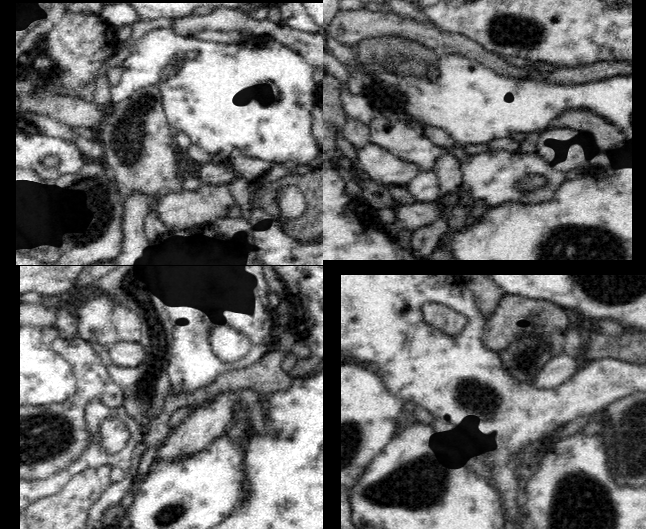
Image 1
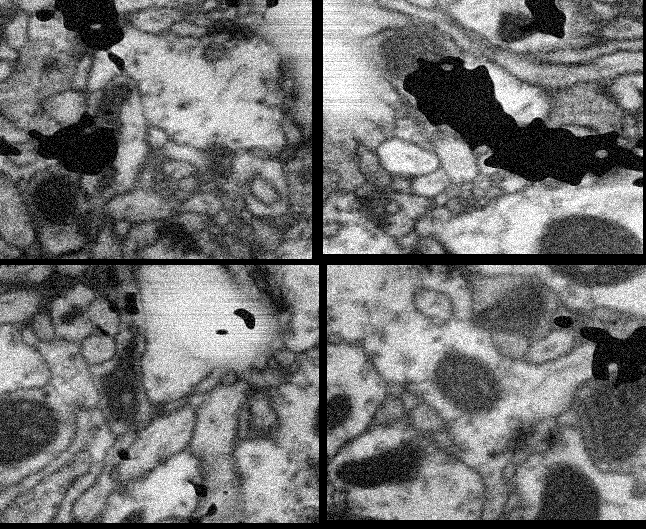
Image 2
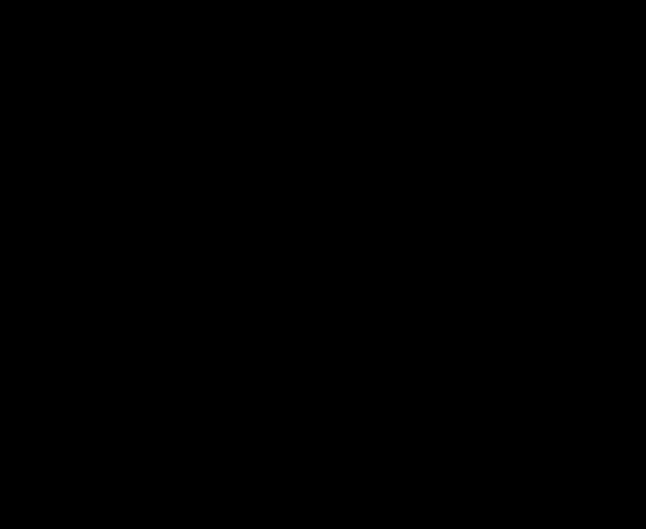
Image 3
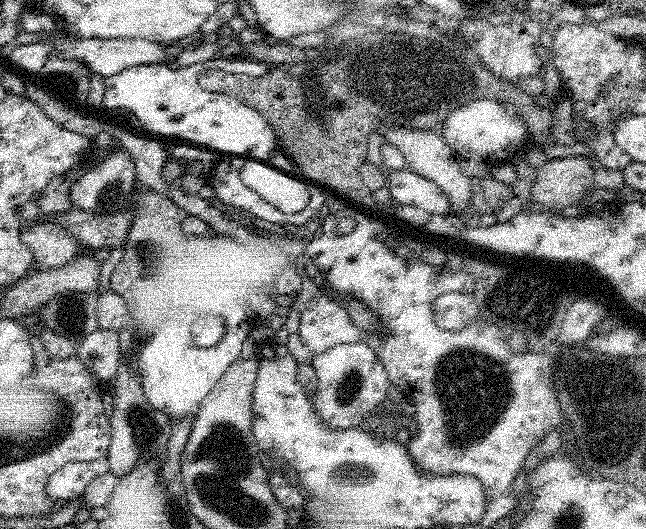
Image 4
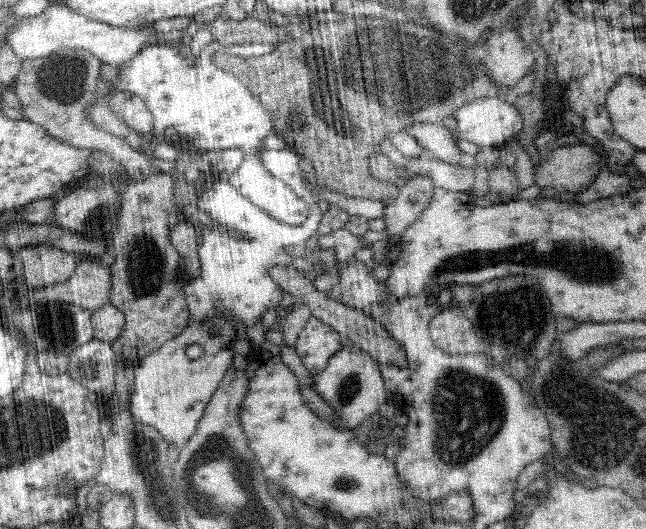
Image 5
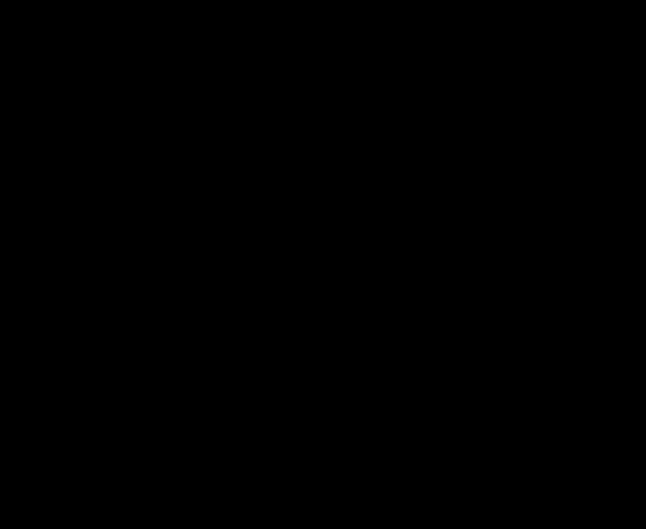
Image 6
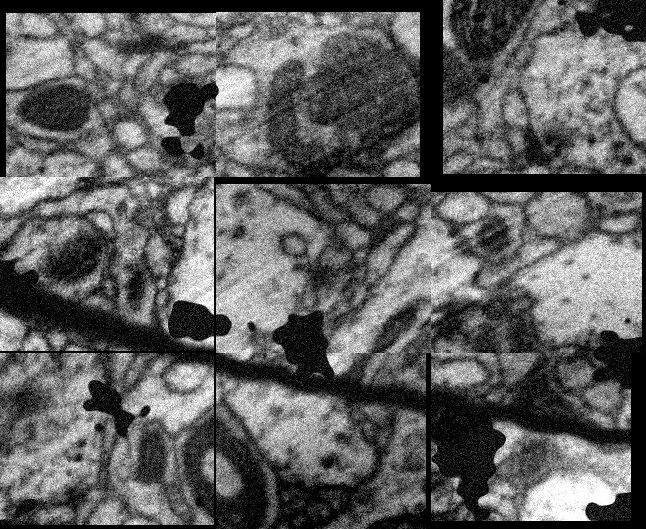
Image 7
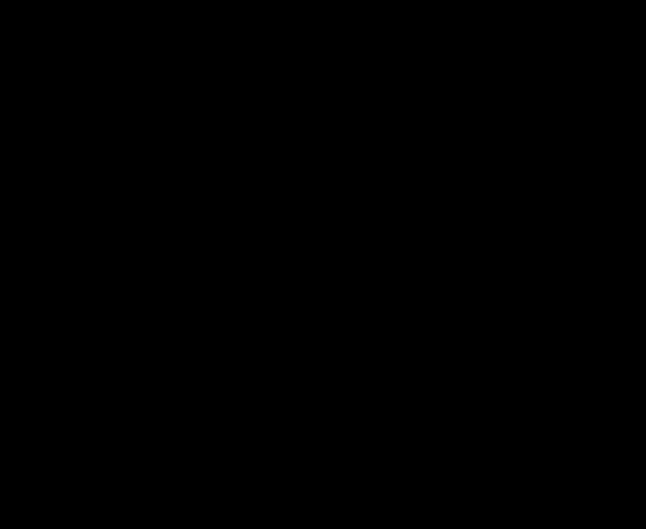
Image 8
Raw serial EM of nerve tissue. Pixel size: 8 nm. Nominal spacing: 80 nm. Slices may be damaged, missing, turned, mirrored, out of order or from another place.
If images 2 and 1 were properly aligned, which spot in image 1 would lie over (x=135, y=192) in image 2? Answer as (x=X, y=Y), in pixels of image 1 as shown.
(x=161, y=201)

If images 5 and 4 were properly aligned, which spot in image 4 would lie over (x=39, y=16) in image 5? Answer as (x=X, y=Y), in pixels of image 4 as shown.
(x=31, y=33)

